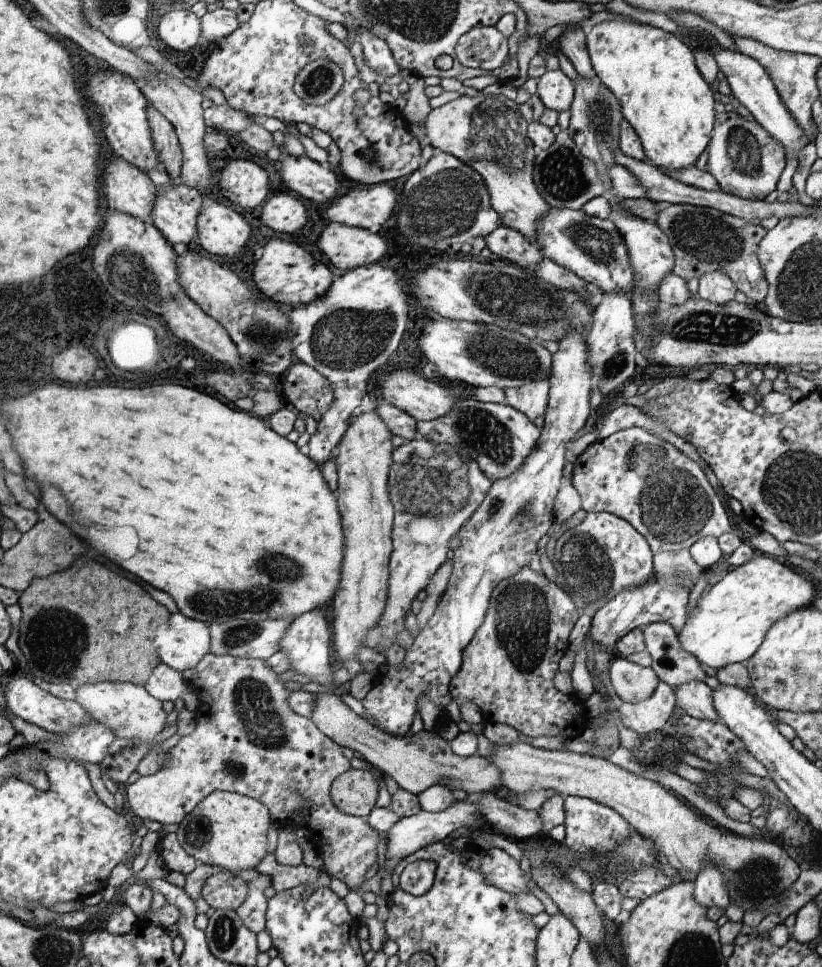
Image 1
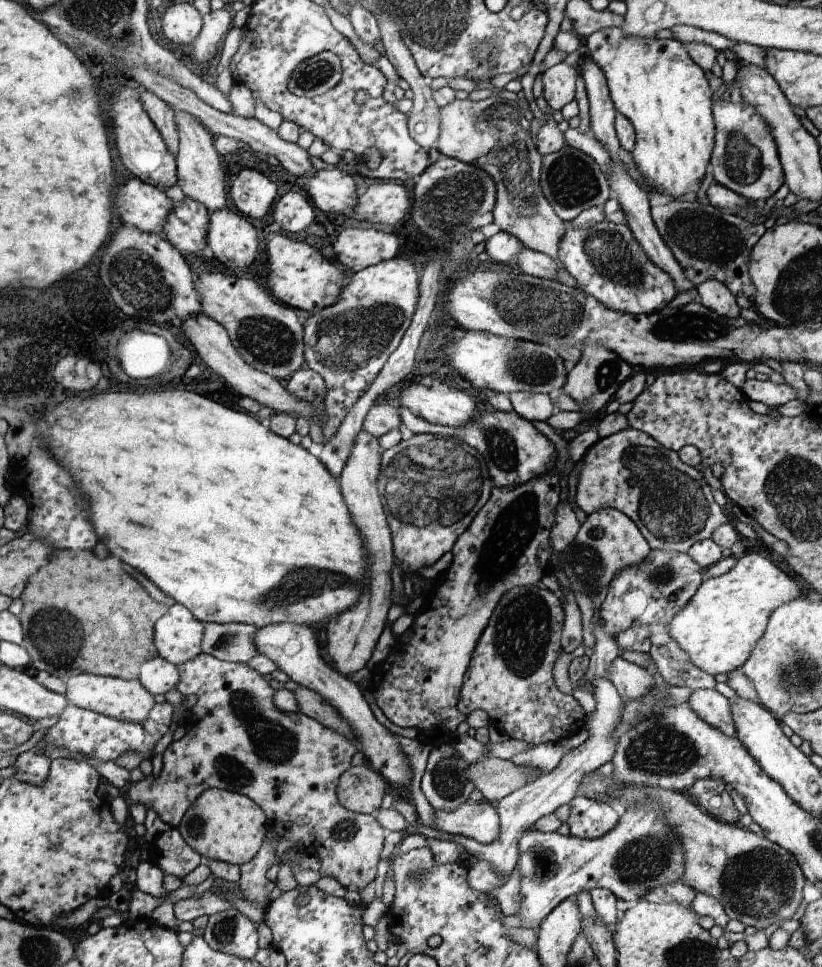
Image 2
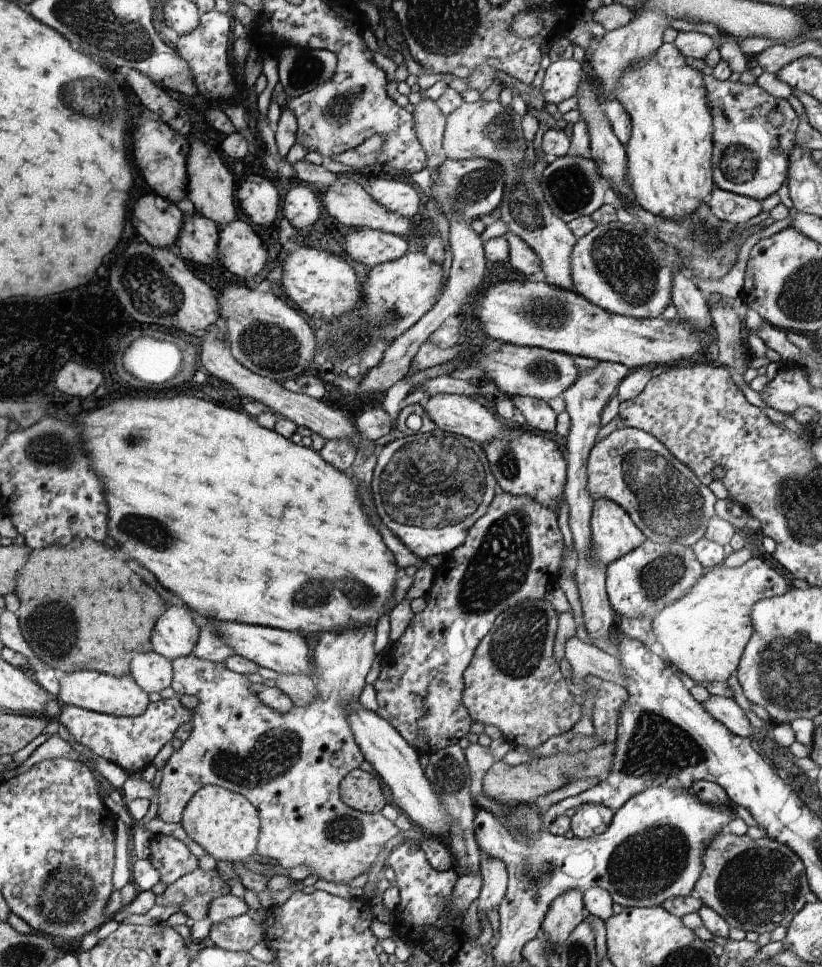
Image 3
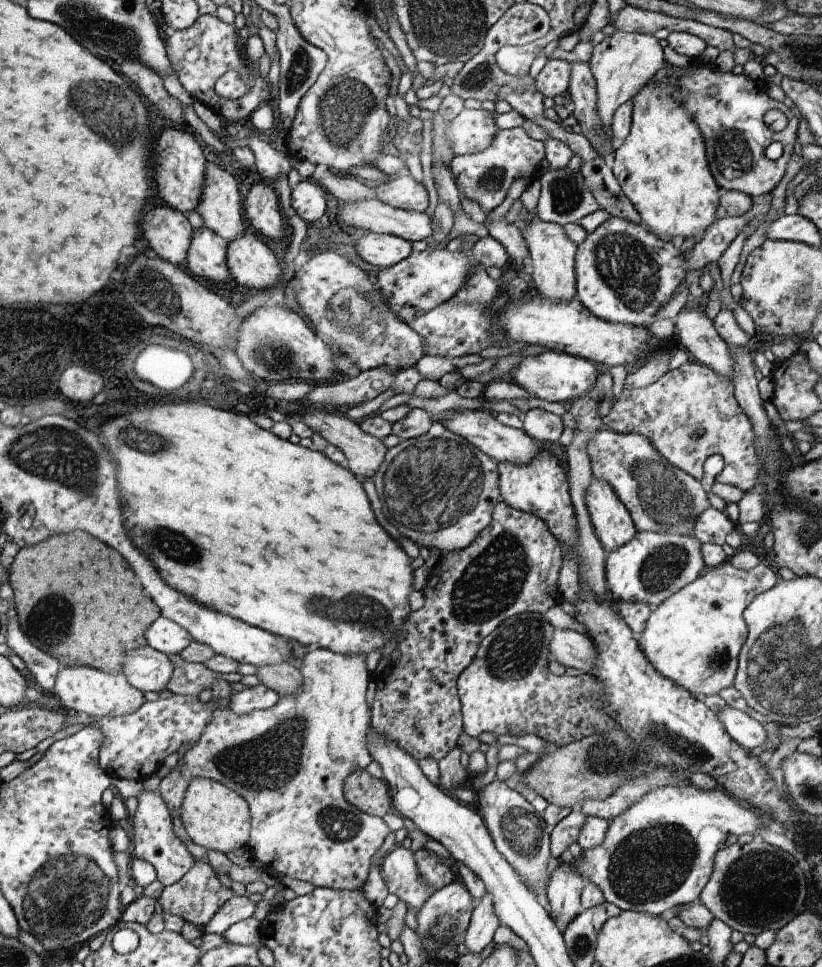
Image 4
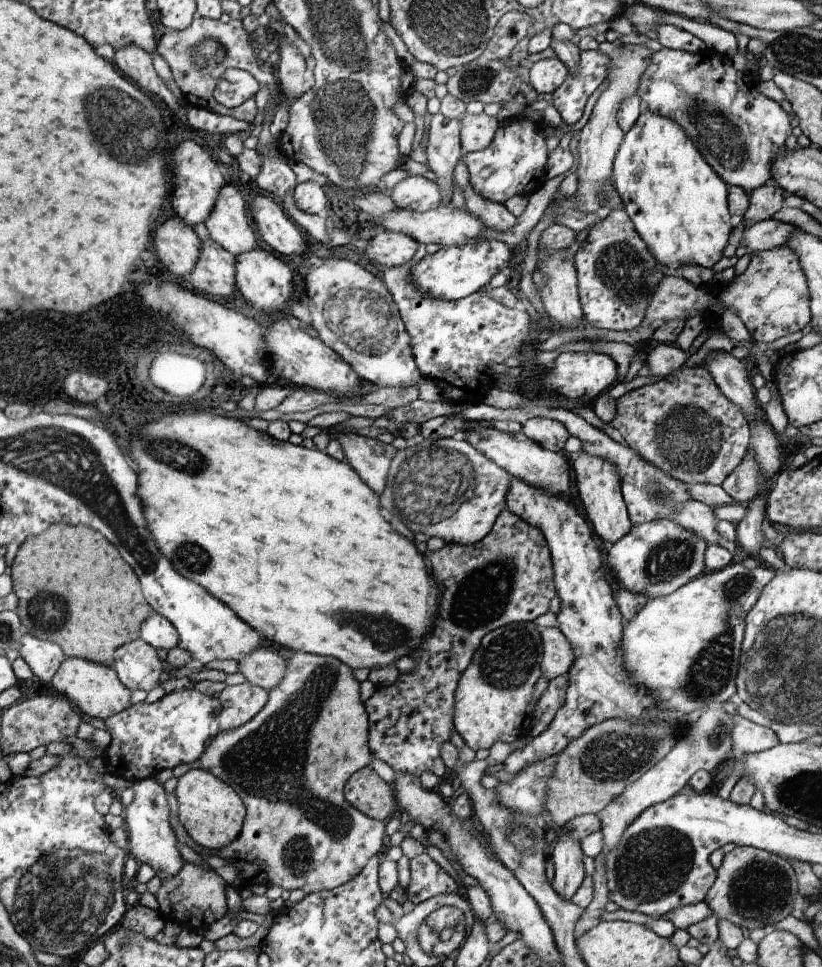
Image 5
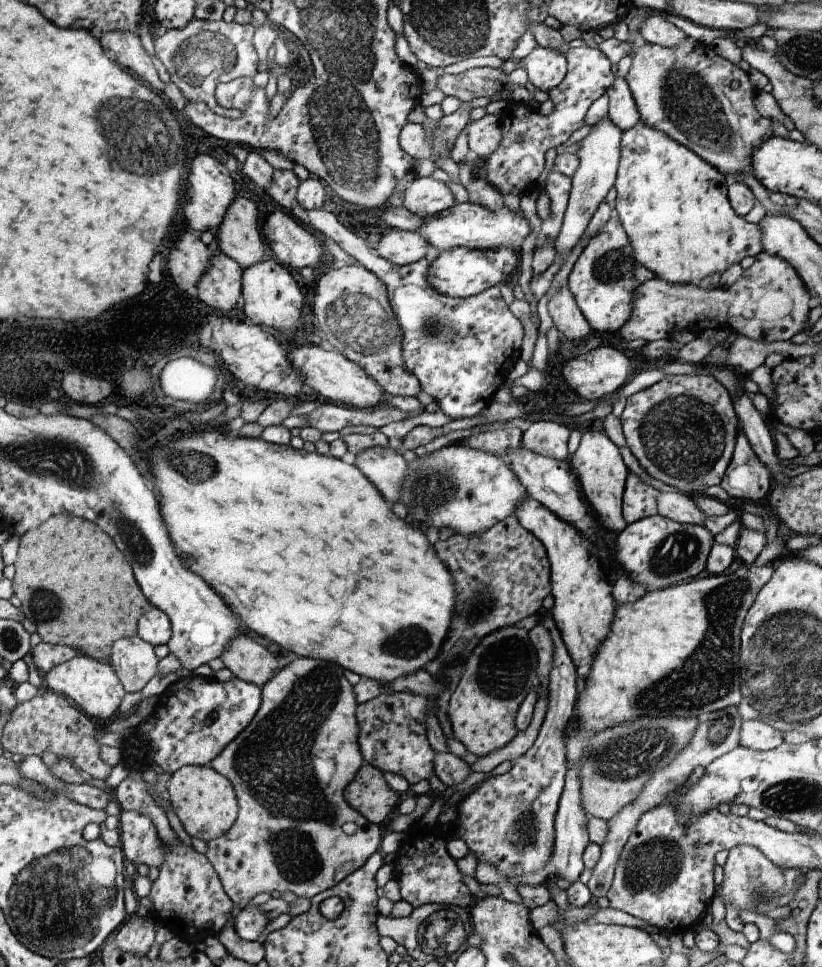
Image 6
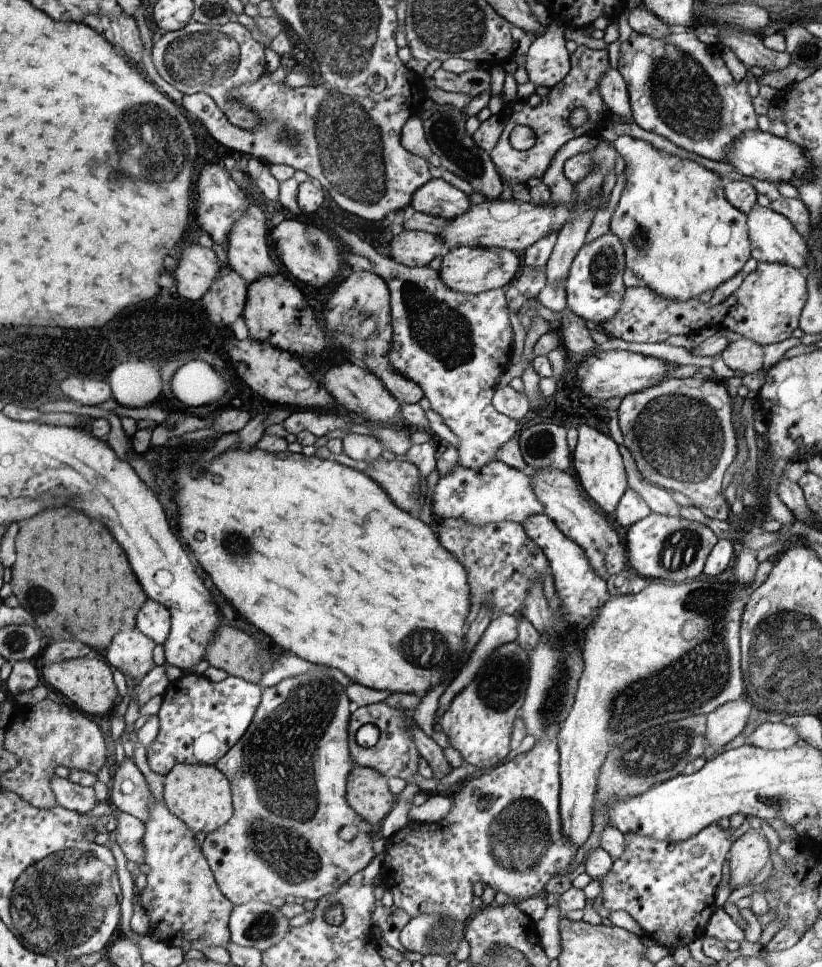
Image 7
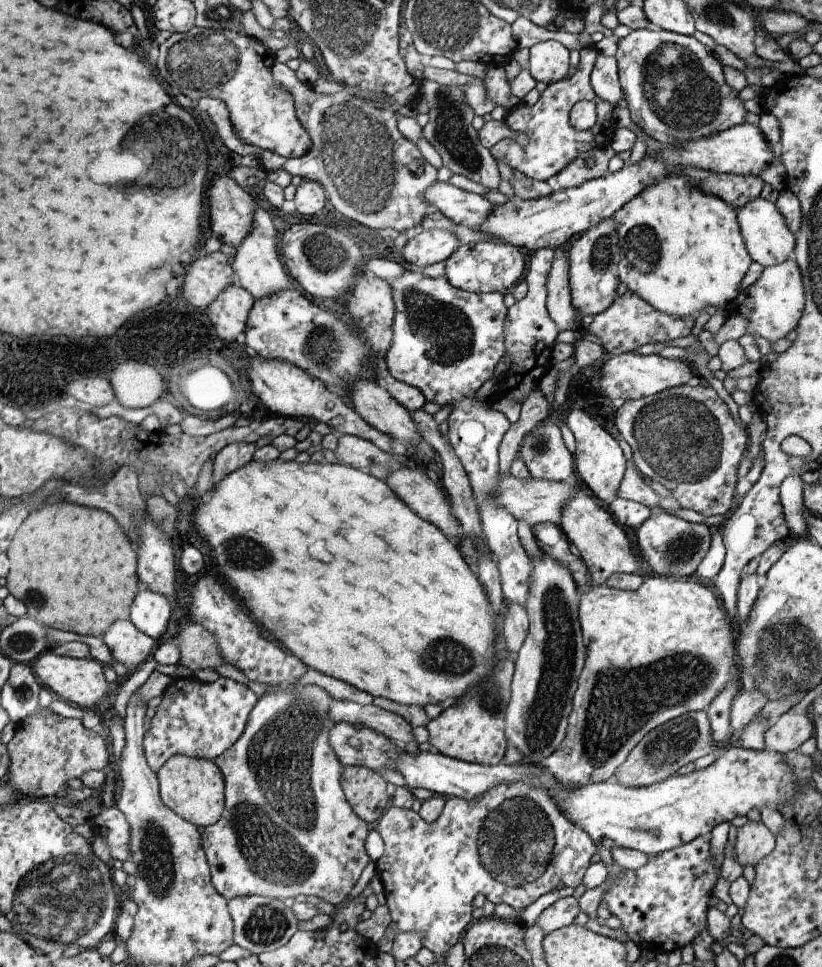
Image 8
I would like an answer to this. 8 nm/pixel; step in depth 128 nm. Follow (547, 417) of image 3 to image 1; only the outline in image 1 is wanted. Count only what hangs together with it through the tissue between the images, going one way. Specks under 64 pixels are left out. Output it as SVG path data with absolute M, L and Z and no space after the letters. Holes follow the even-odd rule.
M533 381L521 388L504 389L506 404L522 411L530 419L544 417L549 404L549 381Z

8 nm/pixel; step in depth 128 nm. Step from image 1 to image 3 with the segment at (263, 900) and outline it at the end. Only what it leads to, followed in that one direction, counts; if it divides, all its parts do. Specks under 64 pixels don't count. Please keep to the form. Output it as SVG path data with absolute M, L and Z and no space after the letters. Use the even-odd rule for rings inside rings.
M361 626L360 629L352 629L342 633L323 633L320 636L320 641L314 653L315 660L315 678L317 690L319 694L317 699L312 701L309 705L303 707L293 706L287 713L274 710L273 707L266 706L265 702L261 701L258 693L252 692L250 686L252 683L246 677L245 673L237 673L230 670L224 663L215 663L203 658L195 657L190 654L188 656L177 658L173 660L173 684L172 688L178 692L178 694L193 694L198 698L198 704L193 708L192 718L192 731L188 740L183 742L183 745L179 750L175 750L170 758L166 761L166 764L162 768L162 780L158 789L158 811L157 816L160 816L164 822L181 822L181 818L188 802L190 802L191 796L197 790L200 790L203 786L216 785L222 788L234 791L235 793L245 796L255 807L261 817L261 830L260 840L257 844L257 853L262 858L272 858L272 860L278 860L279 864L284 868L294 868L295 866L308 866L310 875L318 876L319 879L335 882L337 884L348 882L364 872L369 872L368 868L375 864L376 856L378 852L382 850L382 846L394 838L399 828L396 828L392 821L386 819L382 813L363 813L356 810L341 798L340 784L342 780L354 769L357 769L362 761L365 760L364 755L361 753L361 747L357 745L355 734L353 733L352 726L350 726L350 714L352 714L352 708L357 703L354 700L360 698L362 690L364 690L364 684L366 684L366 674L370 672L370 666L374 662L374 632L376 632L375 626Z

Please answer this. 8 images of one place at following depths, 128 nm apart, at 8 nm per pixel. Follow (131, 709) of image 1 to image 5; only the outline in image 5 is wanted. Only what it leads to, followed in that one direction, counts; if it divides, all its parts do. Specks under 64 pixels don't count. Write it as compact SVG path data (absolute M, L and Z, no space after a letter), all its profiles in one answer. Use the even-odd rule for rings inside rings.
M78 657L64 659L51 683L62 696L66 696L78 707L80 713L102 720L124 711L124 708L130 706L130 698L132 698L129 687L121 681L117 671Z

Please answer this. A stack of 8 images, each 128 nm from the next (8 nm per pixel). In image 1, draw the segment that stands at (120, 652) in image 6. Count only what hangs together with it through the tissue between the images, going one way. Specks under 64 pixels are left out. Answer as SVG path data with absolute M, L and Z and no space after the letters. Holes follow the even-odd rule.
M162 663L149 674L144 687L154 698L174 701L188 690L185 685L184 676L180 672Z

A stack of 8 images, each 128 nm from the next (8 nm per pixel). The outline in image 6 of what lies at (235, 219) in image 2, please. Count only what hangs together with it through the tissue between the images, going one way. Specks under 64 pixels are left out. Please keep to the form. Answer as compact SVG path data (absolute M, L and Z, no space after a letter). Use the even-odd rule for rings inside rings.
M272 256L244 269L241 298L247 321L250 324L260 325L262 328L268 328L283 341L292 340L292 337L282 335L281 332L294 332L302 326L300 308L304 306L304 298L300 294L300 288L296 284L296 280L290 276L290 272L286 268L282 268L280 264L276 264L276 260Z

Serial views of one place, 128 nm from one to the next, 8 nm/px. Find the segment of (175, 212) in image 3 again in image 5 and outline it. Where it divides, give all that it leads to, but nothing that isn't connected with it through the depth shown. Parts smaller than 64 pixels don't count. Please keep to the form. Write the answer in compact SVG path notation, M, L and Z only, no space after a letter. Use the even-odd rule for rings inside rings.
M169 211L164 216L158 234L154 234L156 254L170 272L184 276L192 273L200 258L202 241L198 239L193 226Z

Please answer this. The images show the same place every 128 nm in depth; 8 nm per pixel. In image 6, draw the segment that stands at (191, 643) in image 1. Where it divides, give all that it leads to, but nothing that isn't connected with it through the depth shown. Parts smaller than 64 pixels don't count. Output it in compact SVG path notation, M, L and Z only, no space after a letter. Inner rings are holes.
M152 607L138 620L137 635L145 639L152 646L167 644L173 636L172 620L165 611Z

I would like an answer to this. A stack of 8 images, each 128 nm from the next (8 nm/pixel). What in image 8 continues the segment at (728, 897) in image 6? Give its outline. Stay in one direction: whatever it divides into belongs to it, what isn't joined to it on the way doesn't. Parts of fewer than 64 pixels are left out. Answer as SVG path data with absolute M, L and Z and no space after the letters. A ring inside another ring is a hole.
M748 821L737 829L735 856L743 867L756 866L776 846L776 838L764 823Z

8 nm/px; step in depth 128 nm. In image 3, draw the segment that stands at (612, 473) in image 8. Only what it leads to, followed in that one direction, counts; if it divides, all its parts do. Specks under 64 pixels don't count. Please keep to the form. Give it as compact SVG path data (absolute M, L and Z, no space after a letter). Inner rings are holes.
M610 499L594 501L590 526L591 552L595 560L606 568L647 539L630 514Z

